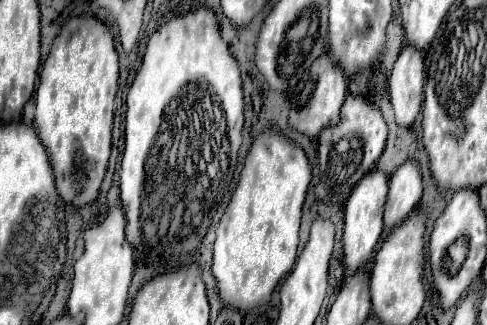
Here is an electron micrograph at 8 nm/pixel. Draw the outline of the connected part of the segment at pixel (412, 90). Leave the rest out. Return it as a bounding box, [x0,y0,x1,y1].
[390,48,424,128]

